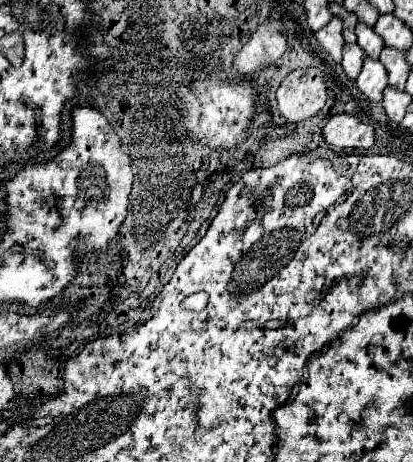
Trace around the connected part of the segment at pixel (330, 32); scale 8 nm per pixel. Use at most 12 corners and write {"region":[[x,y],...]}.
{"region":[[341,19],[315,33],[319,45],[341,63]]}

